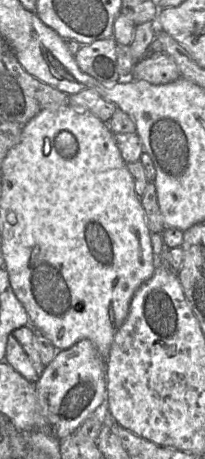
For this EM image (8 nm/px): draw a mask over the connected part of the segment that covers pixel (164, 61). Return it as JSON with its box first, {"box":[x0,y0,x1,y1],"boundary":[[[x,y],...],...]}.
{"box":[132,54,182,85],"boundary":[[[168,54],[142,58],[134,65],[132,76],[154,85],[170,83],[182,77],[176,62]]]}

